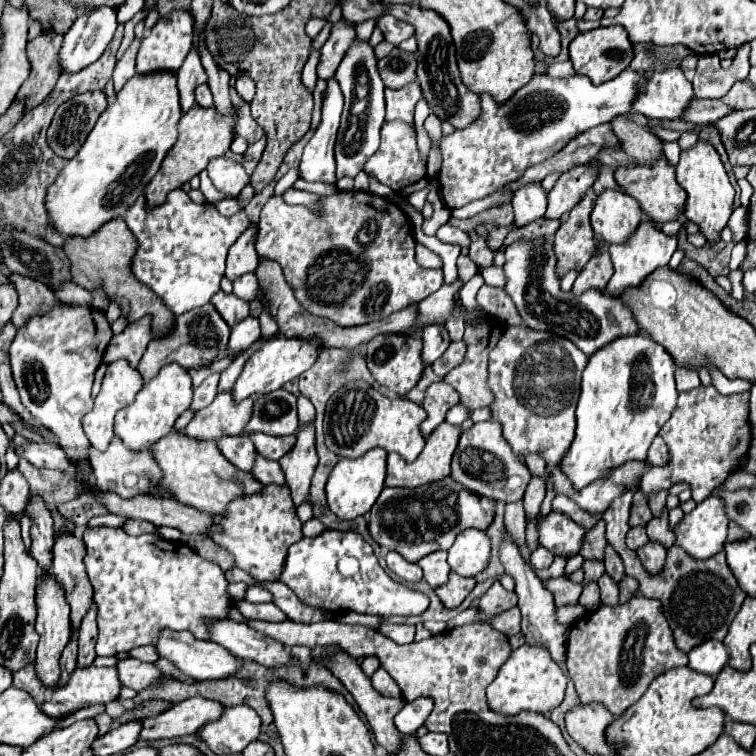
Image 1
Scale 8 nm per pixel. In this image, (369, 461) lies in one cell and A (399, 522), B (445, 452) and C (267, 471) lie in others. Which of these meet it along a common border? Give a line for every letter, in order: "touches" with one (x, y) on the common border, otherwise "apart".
A: touches (375, 501)
B: touches (385, 470)
C: apart

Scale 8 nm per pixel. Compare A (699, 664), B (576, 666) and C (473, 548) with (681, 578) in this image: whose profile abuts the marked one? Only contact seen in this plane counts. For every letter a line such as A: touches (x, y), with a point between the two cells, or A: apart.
A: touches (703, 642)
B: touches (666, 618)
C: apart

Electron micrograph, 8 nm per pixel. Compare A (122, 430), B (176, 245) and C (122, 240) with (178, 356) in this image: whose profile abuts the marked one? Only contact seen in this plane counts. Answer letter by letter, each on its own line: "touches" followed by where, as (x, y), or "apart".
A: touches (164, 365)
B: touches (192, 309)
C: touches (168, 331)

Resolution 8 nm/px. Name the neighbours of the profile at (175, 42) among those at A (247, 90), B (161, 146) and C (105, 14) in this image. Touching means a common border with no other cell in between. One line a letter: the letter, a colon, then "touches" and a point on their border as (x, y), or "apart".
A: apart
B: touches (157, 70)
C: apart

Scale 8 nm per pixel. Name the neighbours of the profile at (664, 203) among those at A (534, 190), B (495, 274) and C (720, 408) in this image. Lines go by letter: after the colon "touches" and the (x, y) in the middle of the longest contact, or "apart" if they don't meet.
A: apart
B: apart
C: apart

